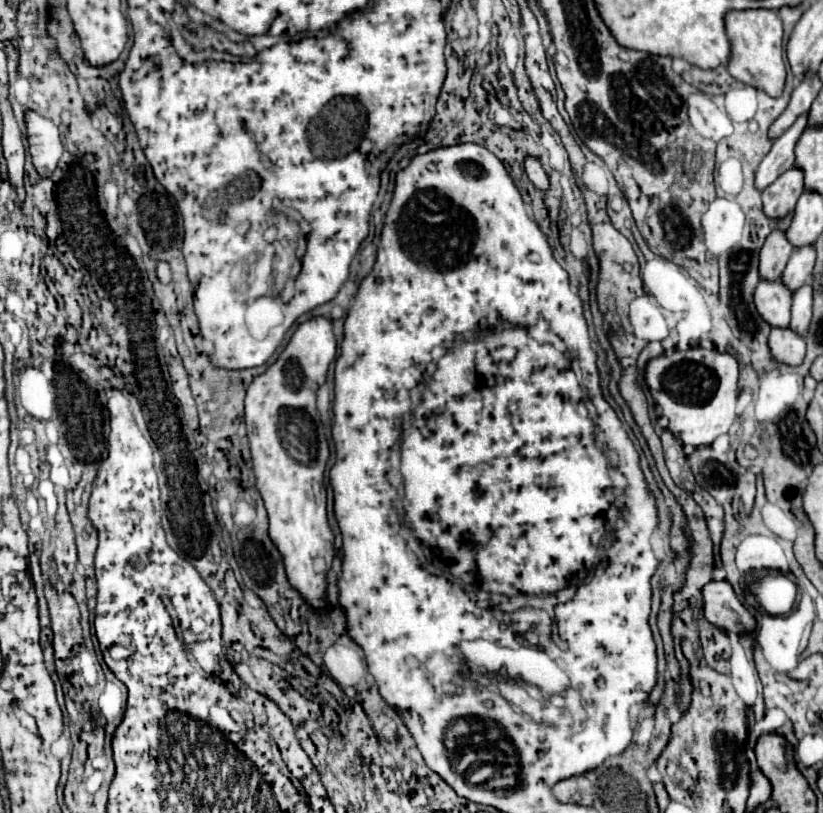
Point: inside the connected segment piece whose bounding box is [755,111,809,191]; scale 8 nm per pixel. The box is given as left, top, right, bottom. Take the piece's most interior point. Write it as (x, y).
(781, 157)

